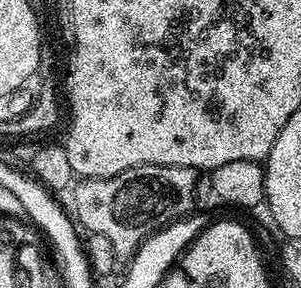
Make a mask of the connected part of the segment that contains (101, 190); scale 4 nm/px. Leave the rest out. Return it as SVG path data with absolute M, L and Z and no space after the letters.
M137 165L128 171L120 171L120 175L87 177L73 186L74 211L72 209L72 213L77 224L82 229L86 228L87 234L104 235L104 239L112 243L115 258L130 259L151 233L157 232L161 227L179 218L186 217L195 208L193 207L194 192L198 189L198 177L199 174L188 167L168 167L167 165Z

